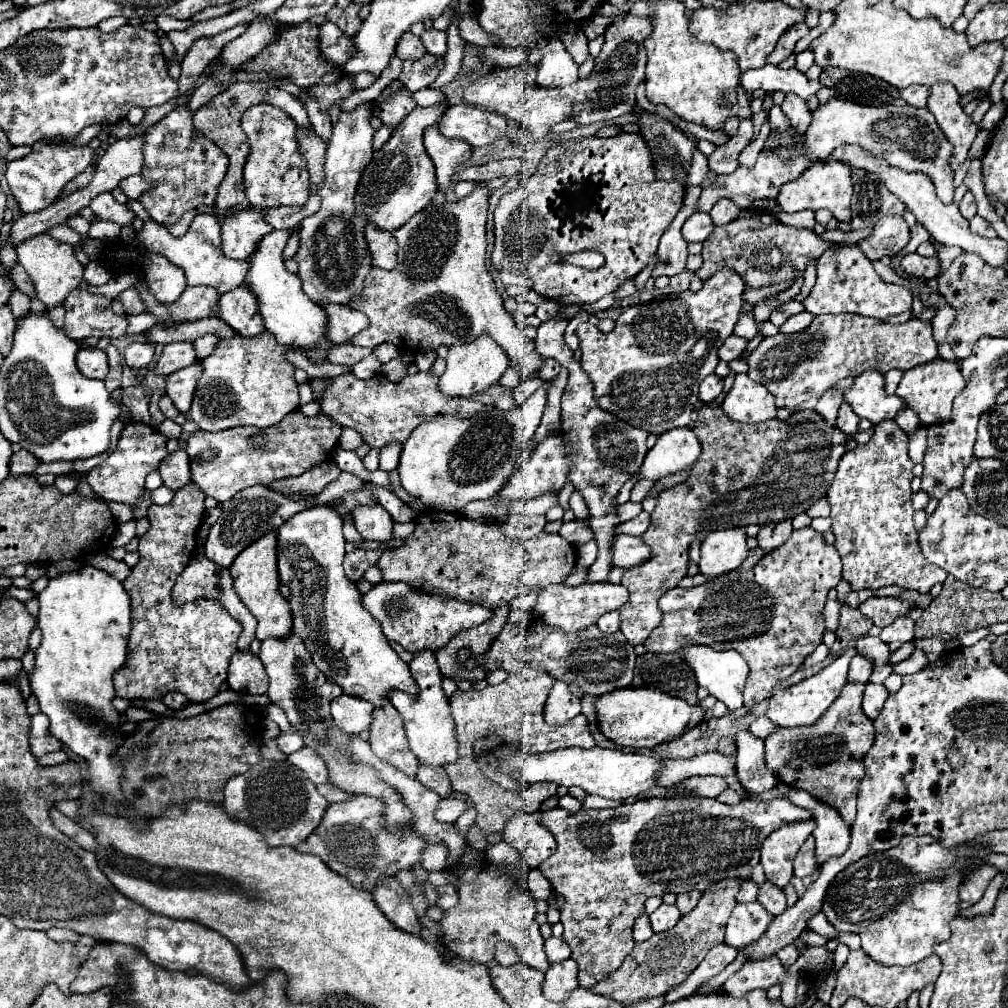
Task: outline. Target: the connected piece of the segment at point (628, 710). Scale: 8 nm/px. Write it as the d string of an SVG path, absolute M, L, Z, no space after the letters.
M624 687L614 693L598 697L596 711L598 711L598 729L604 733L604 737L614 741L618 747L632 749L652 749L660 743L674 741L682 733L704 721L702 707L688 705L678 697L664 695L662 691L648 691L636 687Z

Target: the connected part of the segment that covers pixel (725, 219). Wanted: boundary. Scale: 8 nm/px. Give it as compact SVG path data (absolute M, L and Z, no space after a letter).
M716 203L710 211L710 217L716 225L726 225L730 223L736 215L740 213L740 207L736 207L734 203Z

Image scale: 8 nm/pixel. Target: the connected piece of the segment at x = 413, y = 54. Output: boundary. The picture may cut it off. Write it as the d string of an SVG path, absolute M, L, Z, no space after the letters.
M406 31L402 33L402 39L398 39L398 47L396 47L396 55L404 61L404 59L420 59L426 53L424 43L420 37L416 37L414 33Z

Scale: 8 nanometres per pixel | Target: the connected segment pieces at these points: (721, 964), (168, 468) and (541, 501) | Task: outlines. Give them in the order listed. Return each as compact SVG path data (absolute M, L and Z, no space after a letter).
M726 943L712 947L710 953L704 957L704 961L696 967L696 971L692 971L692 975L682 985L678 985L666 993L666 1001L672 1003L674 999L682 999L682 997L698 991L704 983L708 983L712 977L716 977L720 971L724 971L726 965L730 965L734 961L736 953L738 951Z
M178 449L174 453L168 453L166 459L160 463L160 475L164 479L164 485L170 489L180 489L190 481L190 461L184 449Z
M544 493L530 501L516 501L510 507L510 513L528 513L528 515L544 515L550 507L558 503L558 493Z

